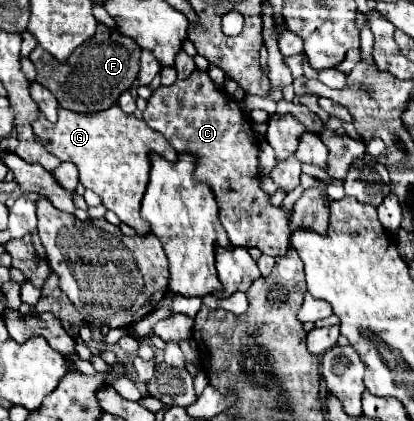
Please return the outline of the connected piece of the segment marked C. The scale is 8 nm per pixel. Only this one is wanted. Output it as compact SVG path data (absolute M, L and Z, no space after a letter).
M195 70L189 78L177 80L173 86L159 86L147 102L147 110L143 112L143 120L149 128L163 134L169 144L179 154L191 154L197 158L195 164L195 182L203 182L211 188L215 202L219 206L219 220L231 240L233 246L243 248L259 248L269 256L281 256L289 248L289 218L291 212L275 208L269 204L269 196L259 186L259 170L257 170L257 138L251 128L251 120L243 114L235 100L231 100L225 92L217 90L211 82L209 74Z

